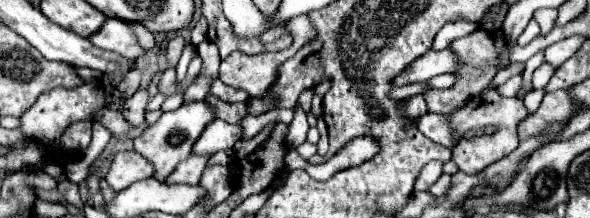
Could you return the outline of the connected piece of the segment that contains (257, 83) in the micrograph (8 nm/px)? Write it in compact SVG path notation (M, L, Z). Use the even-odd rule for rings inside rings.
M290 28L290 32L294 42L286 50L256 55L232 52L220 64L220 80L232 88L246 90L250 96L260 96L276 80L278 66L292 58L308 40L316 38L314 28Z

